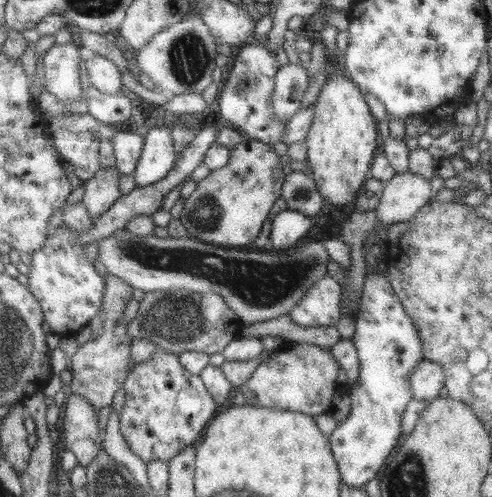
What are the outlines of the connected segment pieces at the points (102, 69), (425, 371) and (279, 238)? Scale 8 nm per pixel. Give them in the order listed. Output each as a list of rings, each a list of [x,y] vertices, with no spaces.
[[[87,54],[86,69],[91,86],[104,94],[122,93],[122,72],[118,72],[118,67],[112,60],[103,55]]]
[[[424,358],[413,369],[410,380],[412,398],[428,402],[438,398],[440,390],[445,387],[444,367]]]
[[[286,209],[276,214],[271,225],[269,249],[288,251],[310,232],[315,218],[296,209]]]

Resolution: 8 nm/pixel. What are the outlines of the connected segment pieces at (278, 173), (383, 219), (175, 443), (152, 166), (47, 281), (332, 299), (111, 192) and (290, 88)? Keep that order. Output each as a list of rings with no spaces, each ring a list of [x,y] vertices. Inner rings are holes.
[[[244,138],[240,144],[230,149],[228,162],[222,168],[210,171],[210,174],[197,182],[196,190],[185,200],[179,219],[187,234],[202,242],[220,247],[252,248],[256,237],[268,223],[268,214],[276,200],[281,198],[282,187],[287,175],[282,171],[282,162],[272,146],[265,142]]]
[[[409,170],[405,173],[396,173],[384,183],[380,203],[375,208],[379,222],[375,230],[382,225],[410,220],[431,200],[431,182]]]
[[[154,348],[153,357],[144,362],[135,362],[124,383],[126,400],[120,415],[120,431],[128,442],[128,448],[144,463],[160,460],[170,462],[188,446],[199,442],[209,423],[215,418],[219,407],[208,394],[200,375],[190,374],[178,360],[178,355]]]
[[[169,122],[162,127],[151,128],[146,134],[142,156],[134,174],[136,188],[162,180],[174,168],[177,154],[171,129]]]
[[[62,225],[53,231],[46,246],[35,252],[30,265],[29,287],[41,300],[52,331],[62,337],[76,337],[94,316],[102,314],[104,288],[107,288],[107,282],[104,282],[94,264],[88,260],[85,248],[77,243],[77,236],[79,231],[70,225]]]
[[[330,275],[323,276],[288,312],[298,326],[336,326],[343,317],[342,286]]]
[[[100,167],[90,180],[84,182],[82,202],[93,218],[106,213],[122,197],[118,187],[119,176],[120,172],[116,167]]]
[[[288,63],[276,73],[275,89],[272,93],[273,113],[283,121],[300,110],[306,89],[311,84],[311,74],[304,64]]]

